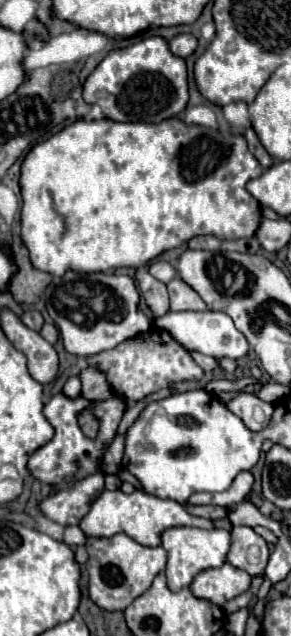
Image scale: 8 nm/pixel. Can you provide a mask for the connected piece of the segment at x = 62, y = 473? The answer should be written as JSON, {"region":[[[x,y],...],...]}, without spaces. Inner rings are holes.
{"region":[[[56,394],[52,396],[52,400],[44,406],[44,416],[48,418],[48,422],[54,426],[56,434],[54,438],[44,444],[42,448],[38,448],[30,460],[28,460],[28,470],[32,472],[34,478],[38,478],[40,482],[44,484],[50,484],[50,486],[62,486],[62,484],[74,484],[90,474],[96,474],[100,472],[102,468],[102,458],[108,450],[108,446],[112,444],[114,436],[116,436],[116,430],[118,430],[118,424],[122,420],[122,414],[124,414],[126,406],[122,400],[118,398],[110,398],[106,402],[96,402],[96,404],[90,404],[86,402],[86,398],[78,396],[78,398],[70,398],[66,394]],[[86,406],[92,406],[94,412],[98,414],[100,418],[100,432],[98,432],[98,438],[90,440],[82,434],[80,426],[78,426],[78,414],[86,408]]]}

